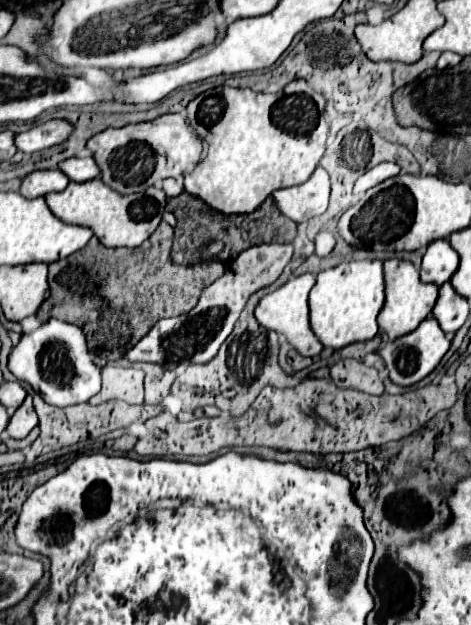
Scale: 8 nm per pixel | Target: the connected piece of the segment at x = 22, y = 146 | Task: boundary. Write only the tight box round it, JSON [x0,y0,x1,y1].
[16,120,74,152]

